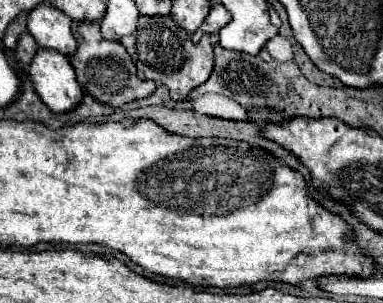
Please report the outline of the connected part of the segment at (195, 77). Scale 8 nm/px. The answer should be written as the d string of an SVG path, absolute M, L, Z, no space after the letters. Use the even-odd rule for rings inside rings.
M140 17L136 33L122 37L120 43L130 53L132 61L138 67L140 79L152 79L156 83L162 83L170 89L170 95L174 101L186 101L190 91L198 85L206 83L206 79L212 73L214 67L214 53L208 35L200 39L200 43L192 43L190 33L184 33L184 29L178 29L170 17Z

